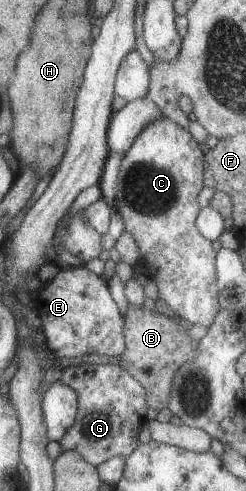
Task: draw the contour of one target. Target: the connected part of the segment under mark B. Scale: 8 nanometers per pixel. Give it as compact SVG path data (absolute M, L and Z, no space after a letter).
M128 305L123 317L125 348L120 356L119 367L126 370L142 386L149 409L158 412L167 408L172 376L184 362L190 361L195 355L193 350L197 342L190 340L187 334L190 326L178 316L172 319L165 318L156 310L151 312L144 306L132 307Z

